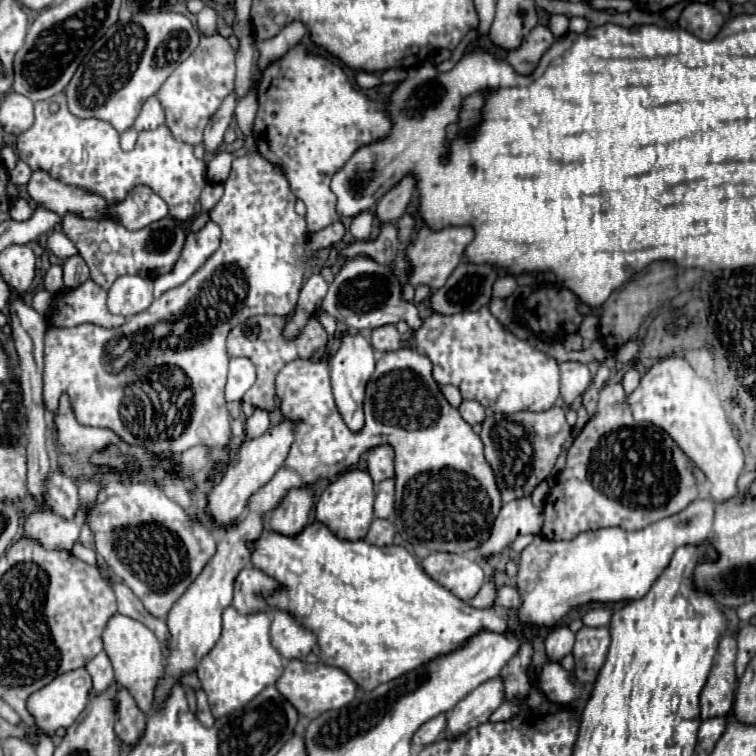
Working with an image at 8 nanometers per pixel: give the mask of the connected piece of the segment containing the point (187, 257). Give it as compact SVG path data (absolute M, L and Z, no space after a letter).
M209 221L201 231L189 233L181 259L175 263L175 269L169 275L155 279L155 297L161 297L165 291L185 283L217 249L221 243L221 229Z

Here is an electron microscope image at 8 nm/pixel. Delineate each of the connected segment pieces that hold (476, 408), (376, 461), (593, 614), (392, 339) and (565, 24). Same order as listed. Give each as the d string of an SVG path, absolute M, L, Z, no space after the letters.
M463 401L461 407L461 417L469 423L469 425L477 425L477 423L483 423L485 419L485 407L477 401Z
M379 445L369 451L367 459L367 471L375 483L381 479L389 479L395 475L393 469L393 447L391 445Z
M597 607L597 609L589 609L583 615L583 623L587 627L607 627L611 621L611 611L605 607Z
M383 325L383 327L373 329L371 345L377 353L397 351L397 349L401 349L401 335L397 333L395 325Z
M553 15L551 21L549 21L549 29L553 31L555 37L561 37L567 33L569 29L569 19L565 15Z

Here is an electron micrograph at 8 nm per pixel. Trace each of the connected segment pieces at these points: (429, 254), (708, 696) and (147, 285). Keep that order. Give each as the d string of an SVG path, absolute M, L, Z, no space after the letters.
M423 225L413 241L407 245L407 261L411 265L411 273L409 273L409 283L413 287L417 285L429 285L433 291L437 291L439 287L445 285L445 281L449 279L451 271L459 265L465 247L473 241L473 229L471 227L445 227L441 231L433 231L427 225Z
M725 635L719 643L719 651L715 655L707 685L701 691L701 719L725 717L731 711L737 685L735 653L737 653L735 637Z
M123 275L109 289L107 307L113 315L137 315L153 303L153 281L139 275Z

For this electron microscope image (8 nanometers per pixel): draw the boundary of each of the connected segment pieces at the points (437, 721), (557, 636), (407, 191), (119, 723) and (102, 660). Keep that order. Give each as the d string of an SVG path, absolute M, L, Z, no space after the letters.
M441 713L437 717L433 717L431 721L423 723L417 733L413 735L413 743L417 745L429 745L429 743L435 743L443 733L445 733L445 727L447 727L447 715Z
M555 627L549 631L547 639L545 639L545 647L547 647L547 655L551 661L561 661L565 655L571 653L575 643L575 635L569 631L569 627Z
M411 177L403 179L403 181L399 183L399 187L395 187L393 191L389 191L389 193L377 203L377 209L375 209L375 217L377 217L379 225L397 223L399 217L405 213L407 203L409 203L411 197L413 197L413 191L415 191L415 181L413 181Z
M119 687L117 691L117 721L115 721L115 733L117 737L127 743L135 745L137 739L143 735L145 729L145 713L137 707L135 699L125 687Z
M101 651L97 657L93 657L87 667L85 667L93 679L93 687L91 687L91 697L107 691L113 683L115 683L115 677L113 677L113 667L111 667L111 661L109 657L105 655L105 651Z

